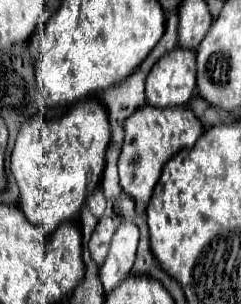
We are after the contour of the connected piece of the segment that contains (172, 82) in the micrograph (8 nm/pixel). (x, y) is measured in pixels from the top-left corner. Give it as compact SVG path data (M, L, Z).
M184 47L162 55L146 79L146 103L154 107L186 105L196 89L196 53Z

